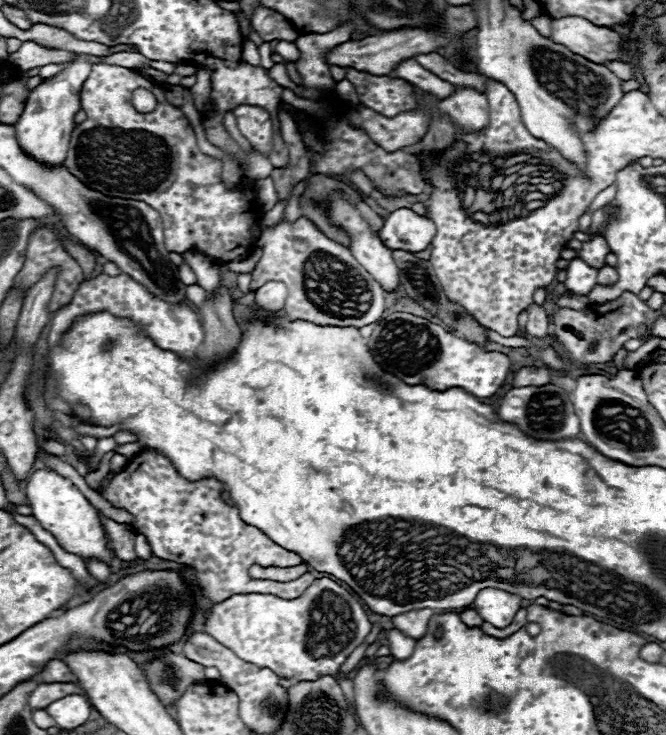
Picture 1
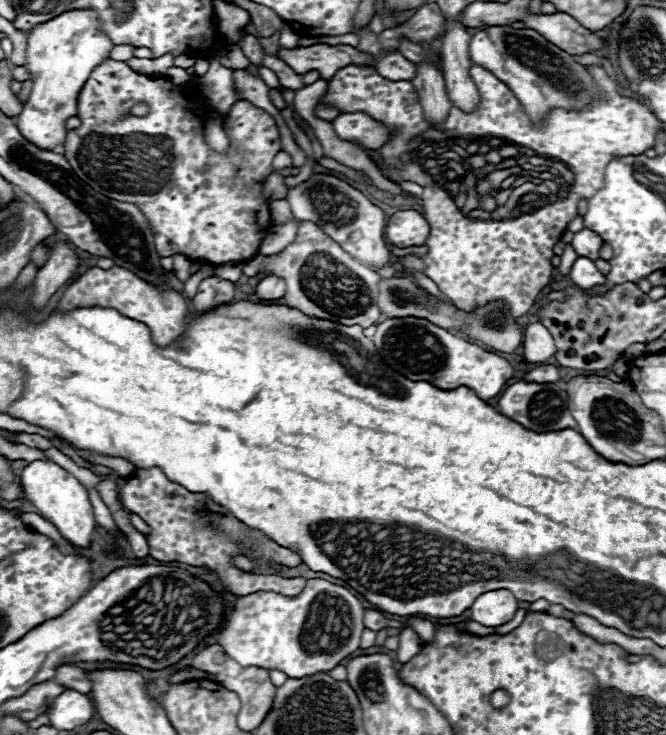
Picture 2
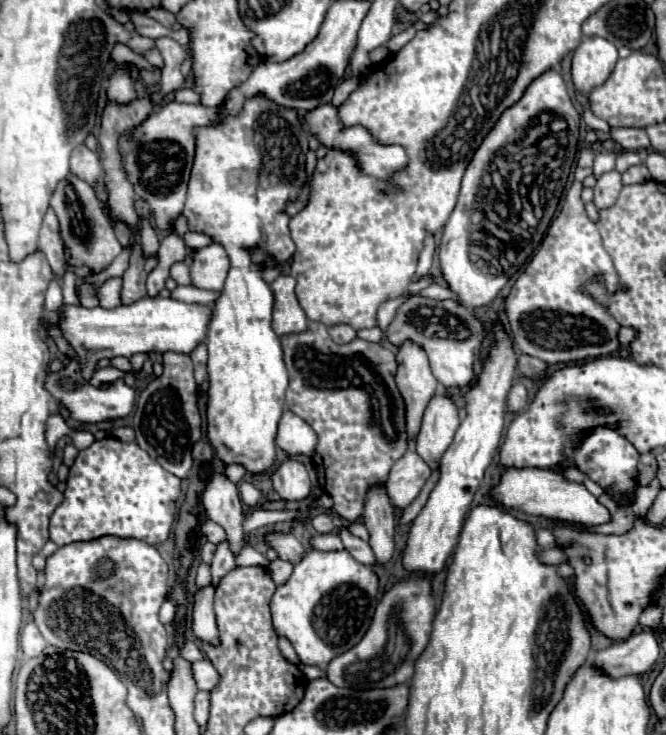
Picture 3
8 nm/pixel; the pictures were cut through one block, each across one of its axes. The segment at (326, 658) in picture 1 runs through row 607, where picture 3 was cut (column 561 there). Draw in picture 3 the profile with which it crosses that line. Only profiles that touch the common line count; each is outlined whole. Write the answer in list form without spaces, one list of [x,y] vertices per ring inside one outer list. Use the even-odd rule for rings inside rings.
[[[574,180],[566,192],[560,216],[552,222],[540,250],[506,298],[506,314],[516,346],[524,354],[544,358],[548,364],[608,356],[620,348],[620,324],[600,304],[580,292],[580,286],[596,274],[604,276],[610,292],[618,288],[618,274],[602,246],[598,226],[586,216],[580,192],[582,182]]]

